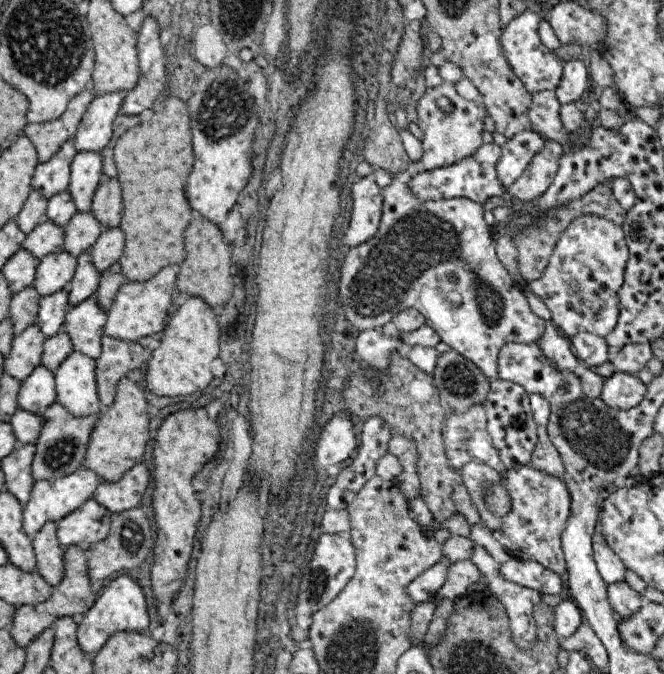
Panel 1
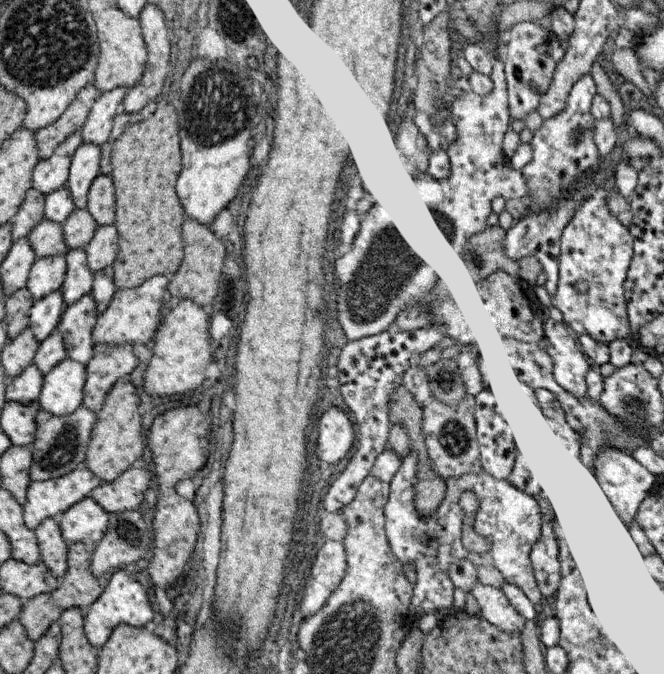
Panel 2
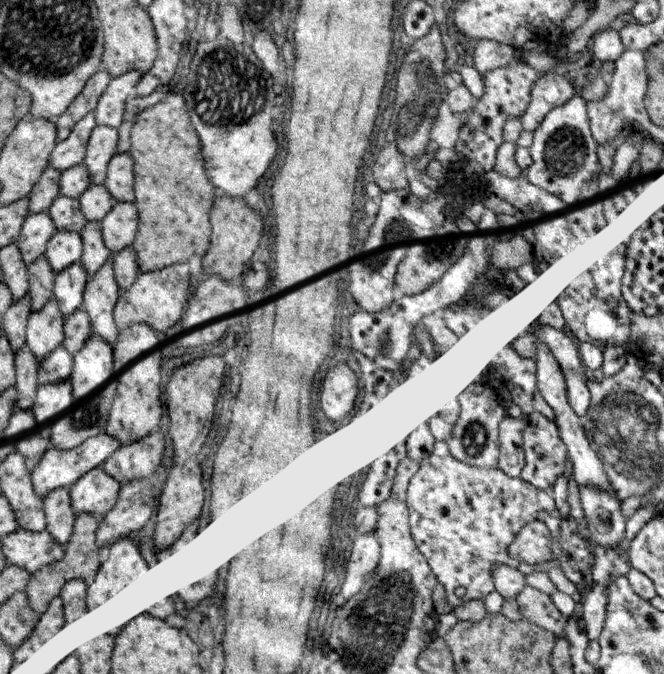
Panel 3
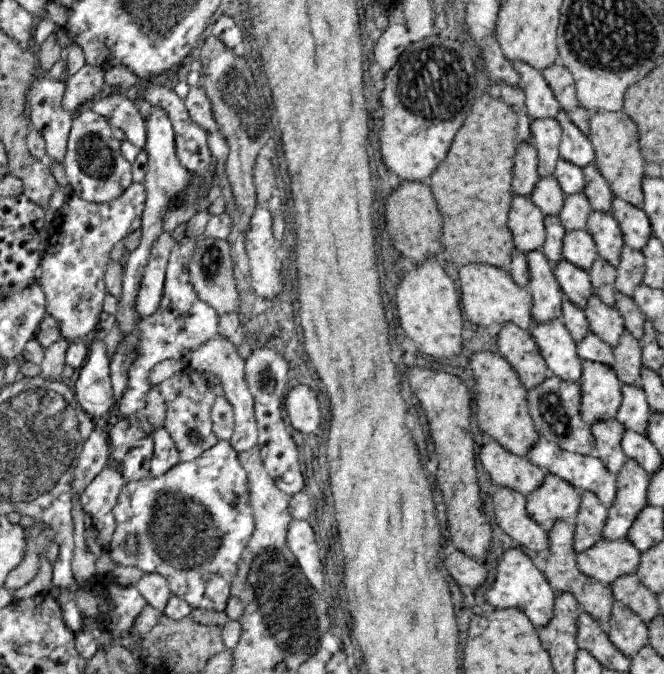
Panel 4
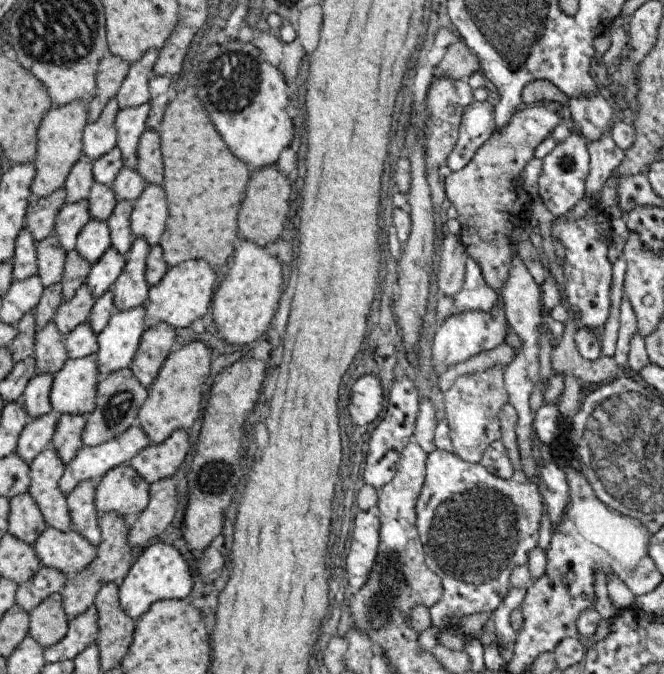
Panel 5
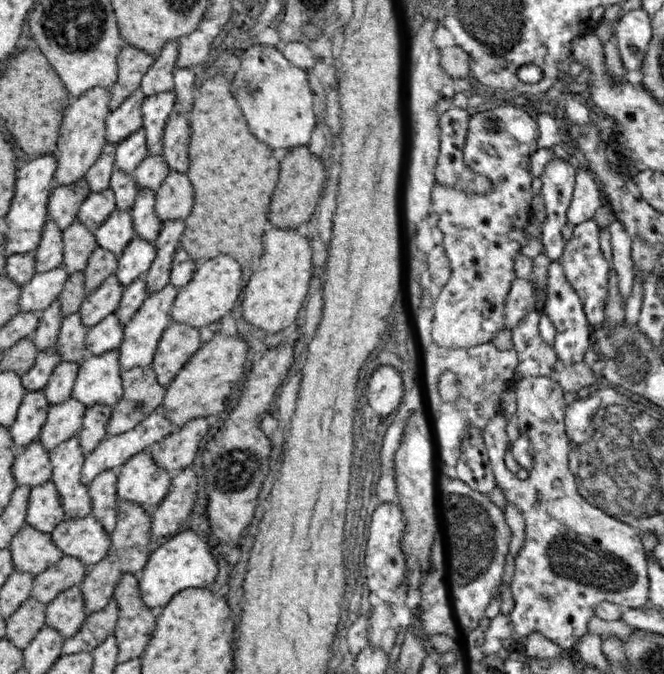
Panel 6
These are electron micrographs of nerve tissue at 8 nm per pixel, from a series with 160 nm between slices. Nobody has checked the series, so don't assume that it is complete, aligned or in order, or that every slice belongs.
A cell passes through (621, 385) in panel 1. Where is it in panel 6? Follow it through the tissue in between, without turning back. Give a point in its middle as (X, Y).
(634, 465)

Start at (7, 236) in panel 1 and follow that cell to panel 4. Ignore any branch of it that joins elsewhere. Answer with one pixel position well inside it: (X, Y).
(633, 220)

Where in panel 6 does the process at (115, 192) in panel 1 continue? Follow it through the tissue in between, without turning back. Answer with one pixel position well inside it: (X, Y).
(176, 132)

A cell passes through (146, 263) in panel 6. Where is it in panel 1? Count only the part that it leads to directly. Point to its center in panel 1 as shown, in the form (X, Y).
(50, 318)

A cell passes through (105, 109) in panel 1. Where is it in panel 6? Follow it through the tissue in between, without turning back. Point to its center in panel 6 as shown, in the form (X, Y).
(159, 79)

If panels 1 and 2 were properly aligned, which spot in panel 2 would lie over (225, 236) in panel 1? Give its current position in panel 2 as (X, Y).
(204, 249)

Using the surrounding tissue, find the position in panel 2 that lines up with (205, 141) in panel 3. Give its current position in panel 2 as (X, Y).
(193, 150)

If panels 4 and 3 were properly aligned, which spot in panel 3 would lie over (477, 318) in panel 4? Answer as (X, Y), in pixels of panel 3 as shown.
(182, 318)

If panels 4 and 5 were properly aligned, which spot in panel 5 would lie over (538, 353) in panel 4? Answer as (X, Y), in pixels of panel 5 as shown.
(125, 353)

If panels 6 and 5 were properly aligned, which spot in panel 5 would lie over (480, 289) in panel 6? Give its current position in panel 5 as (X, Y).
(493, 288)

